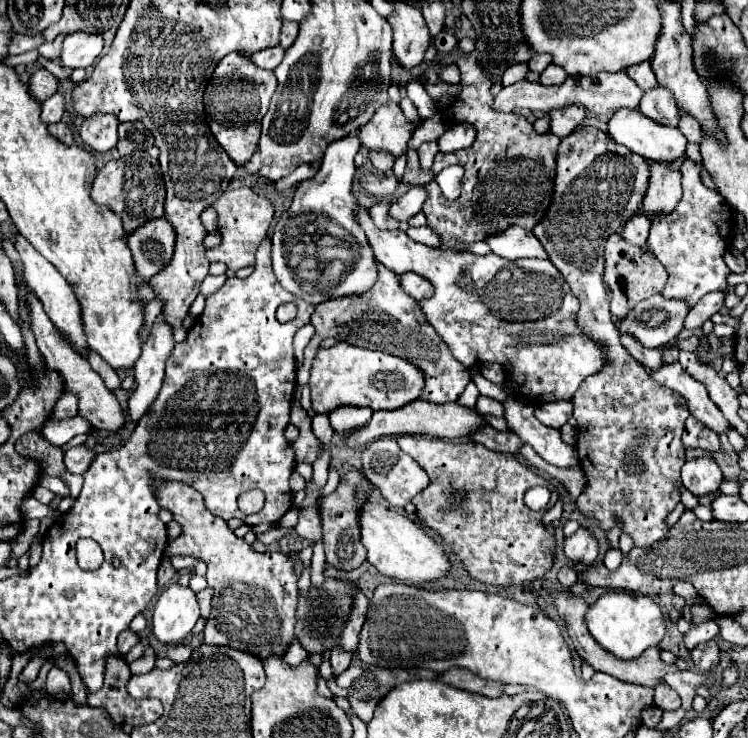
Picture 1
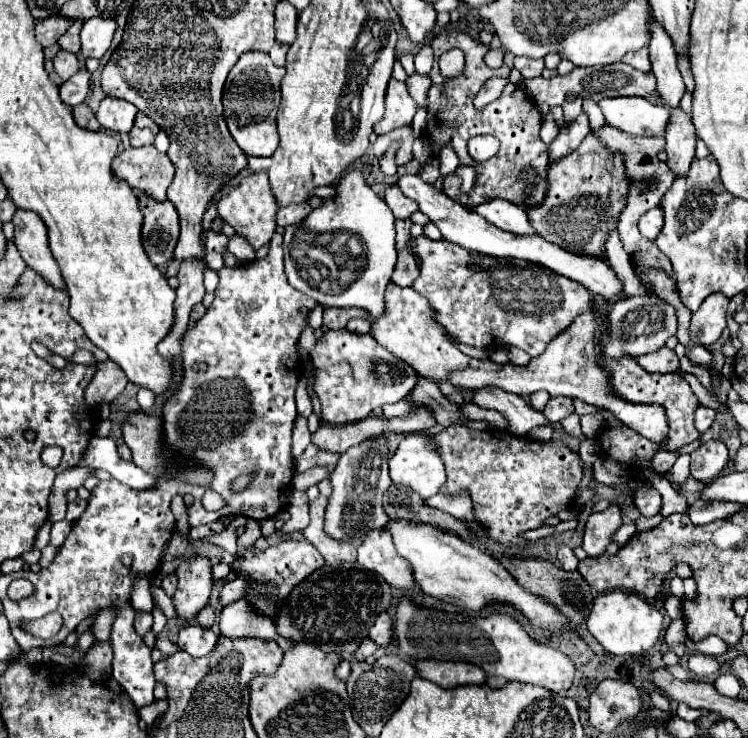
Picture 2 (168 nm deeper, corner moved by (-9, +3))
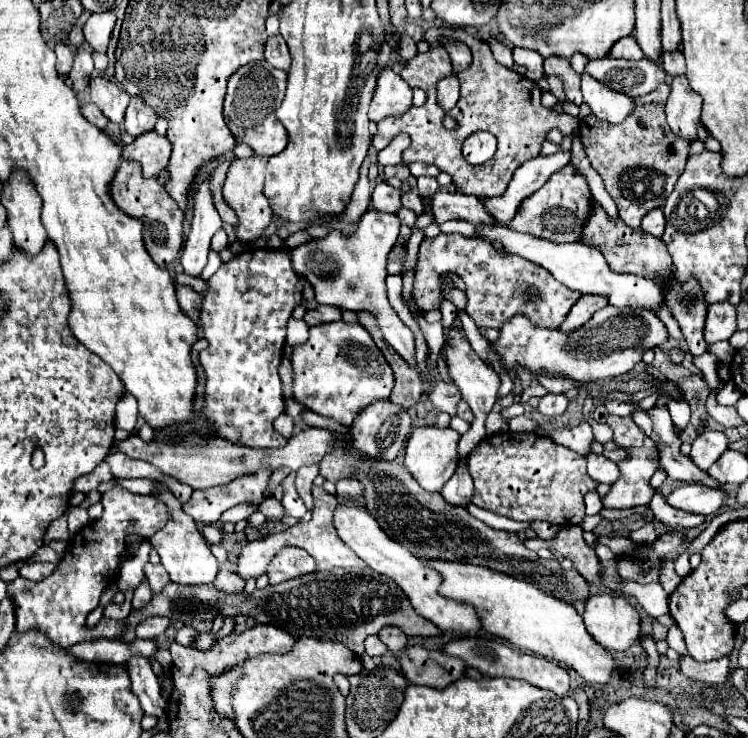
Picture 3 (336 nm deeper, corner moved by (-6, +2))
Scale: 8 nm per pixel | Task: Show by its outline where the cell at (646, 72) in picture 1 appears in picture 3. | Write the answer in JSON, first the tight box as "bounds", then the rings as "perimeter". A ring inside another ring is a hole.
{"bounds":[610,36,644,60],"perimeter":[[[628,36],[628,38],[620,38],[614,46],[612,46],[612,50],[610,50],[610,54],[614,56],[614,58],[628,58],[628,60],[642,60],[644,58],[644,52],[640,52],[640,46],[636,44],[636,40],[632,38],[632,36]]]}

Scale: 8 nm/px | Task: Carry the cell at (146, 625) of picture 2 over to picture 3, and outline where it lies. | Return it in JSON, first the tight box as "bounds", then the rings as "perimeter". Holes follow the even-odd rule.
{"bounds":[132,580,152,608],"perimeter":[[[142,580],[142,584],[134,590],[134,600],[132,600],[132,604],[134,604],[134,608],[140,608],[140,606],[144,606],[148,600],[152,600],[152,590],[150,590],[148,580]]]}

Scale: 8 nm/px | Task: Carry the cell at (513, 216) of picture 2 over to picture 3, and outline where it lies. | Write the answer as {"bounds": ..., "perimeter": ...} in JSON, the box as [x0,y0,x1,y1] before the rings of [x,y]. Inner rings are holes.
{"bounds":[428,190,492,224],"perimeter":[[[438,190],[428,202],[432,206],[432,214],[436,216],[438,224],[448,220],[472,220],[480,224],[492,222],[488,212],[484,212],[482,200],[476,196]]]}

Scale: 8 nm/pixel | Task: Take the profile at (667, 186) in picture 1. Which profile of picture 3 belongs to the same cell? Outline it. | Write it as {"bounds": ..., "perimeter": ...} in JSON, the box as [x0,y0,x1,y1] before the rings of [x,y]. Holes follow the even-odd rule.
{"bounds":[666,76,702,140],"perimeter":[[[674,76],[670,88],[672,92],[666,102],[668,124],[678,136],[688,136],[688,140],[696,140],[702,100],[696,92],[692,92],[692,88],[688,88],[686,76]]]}

